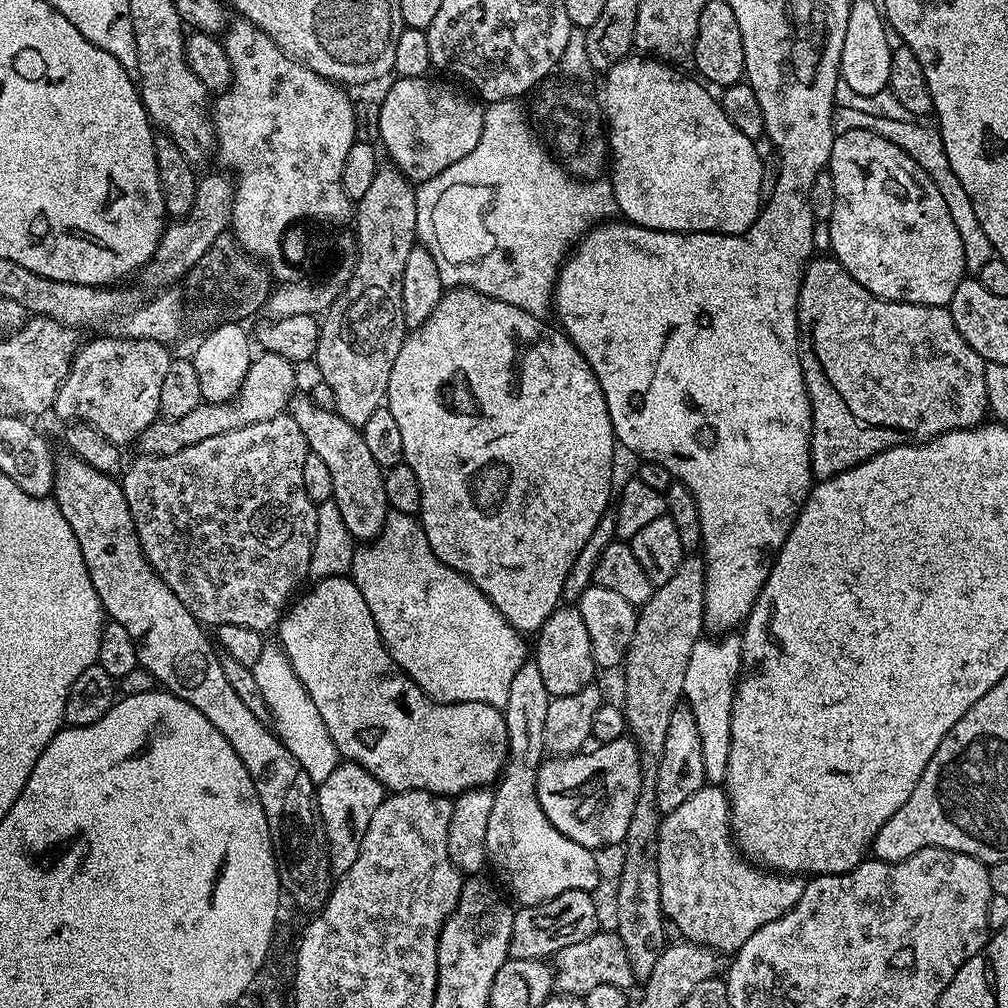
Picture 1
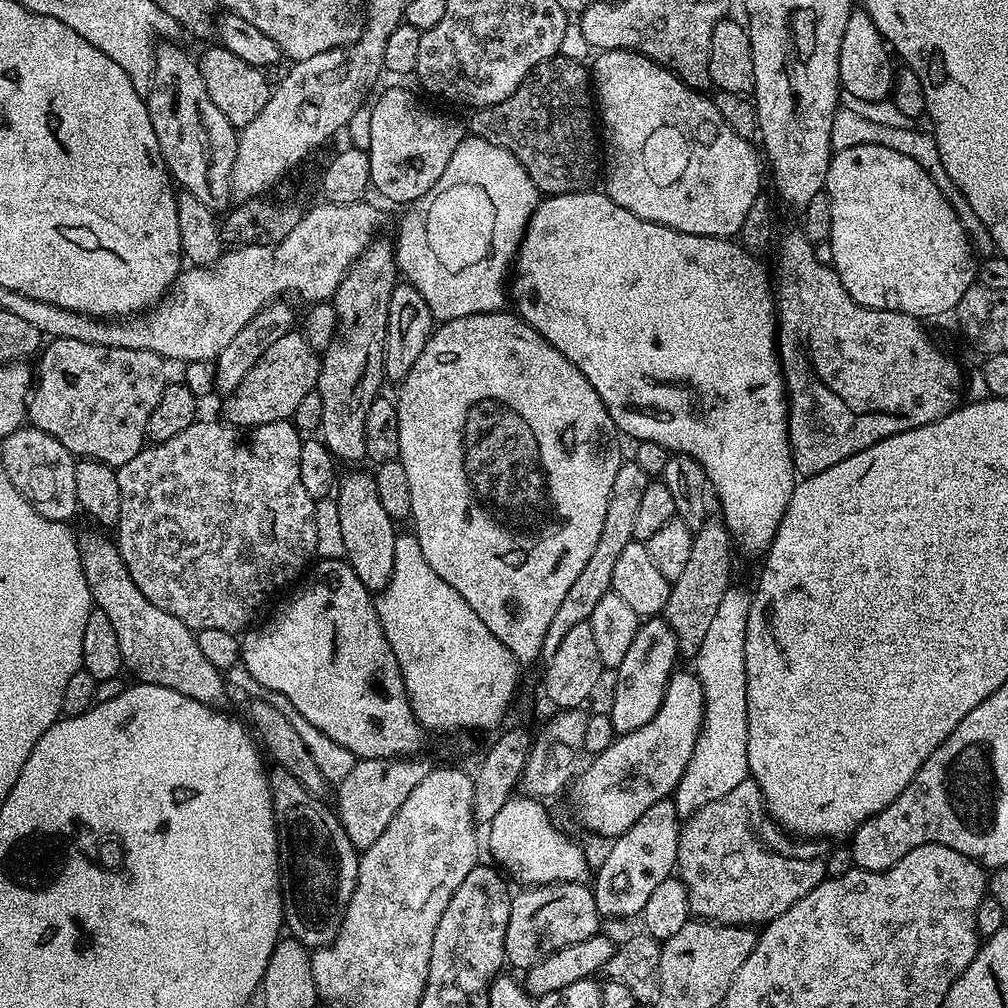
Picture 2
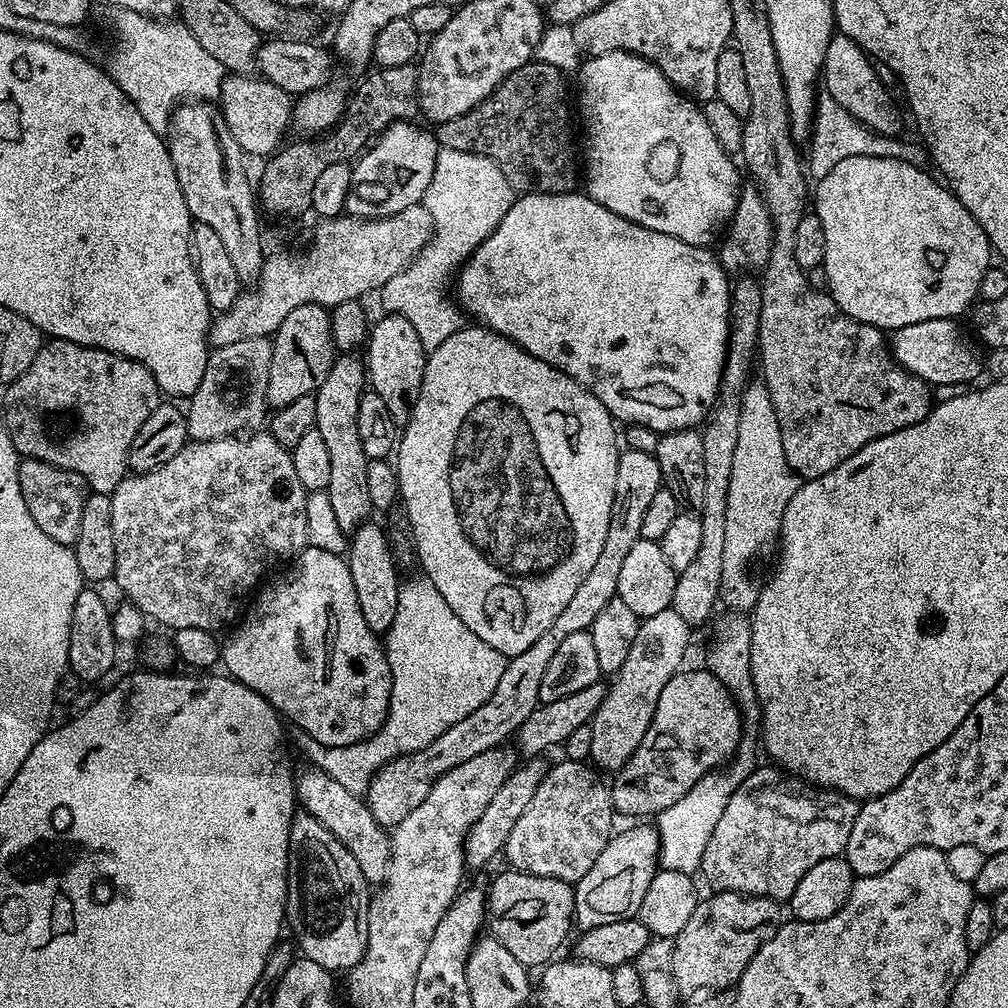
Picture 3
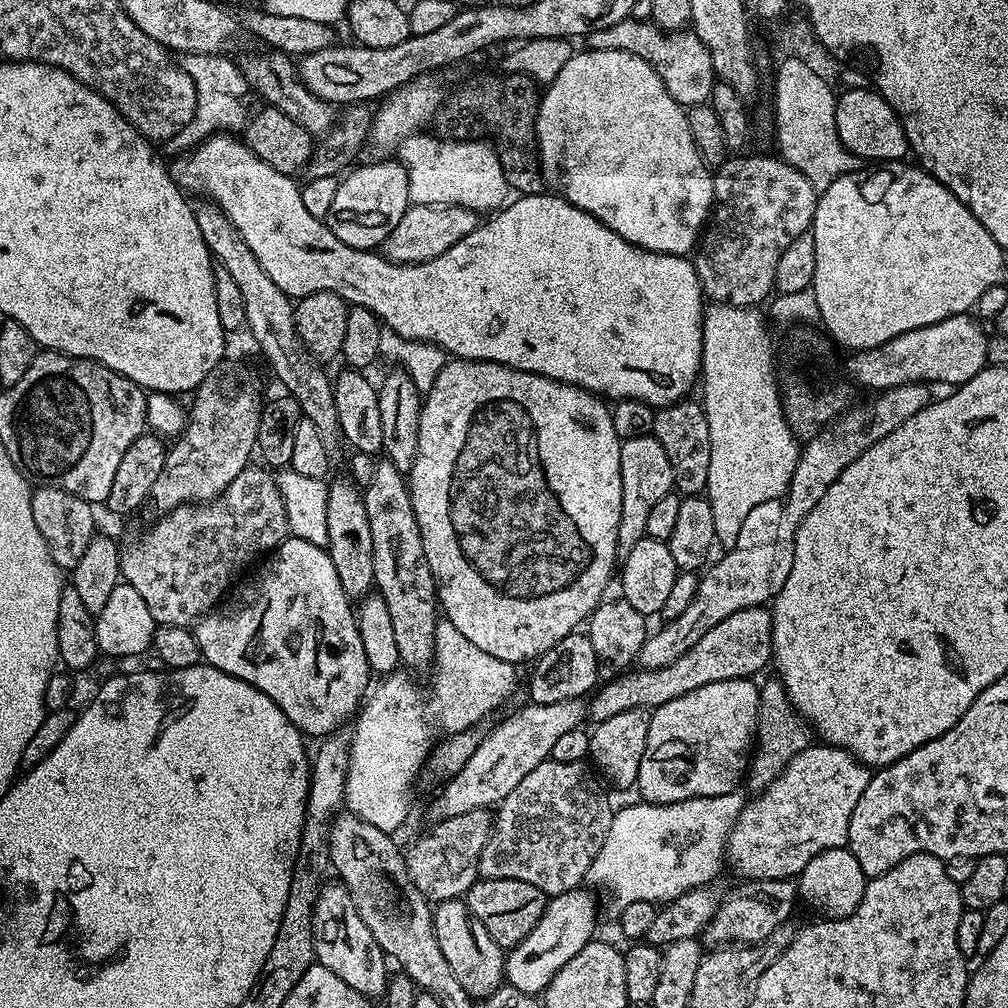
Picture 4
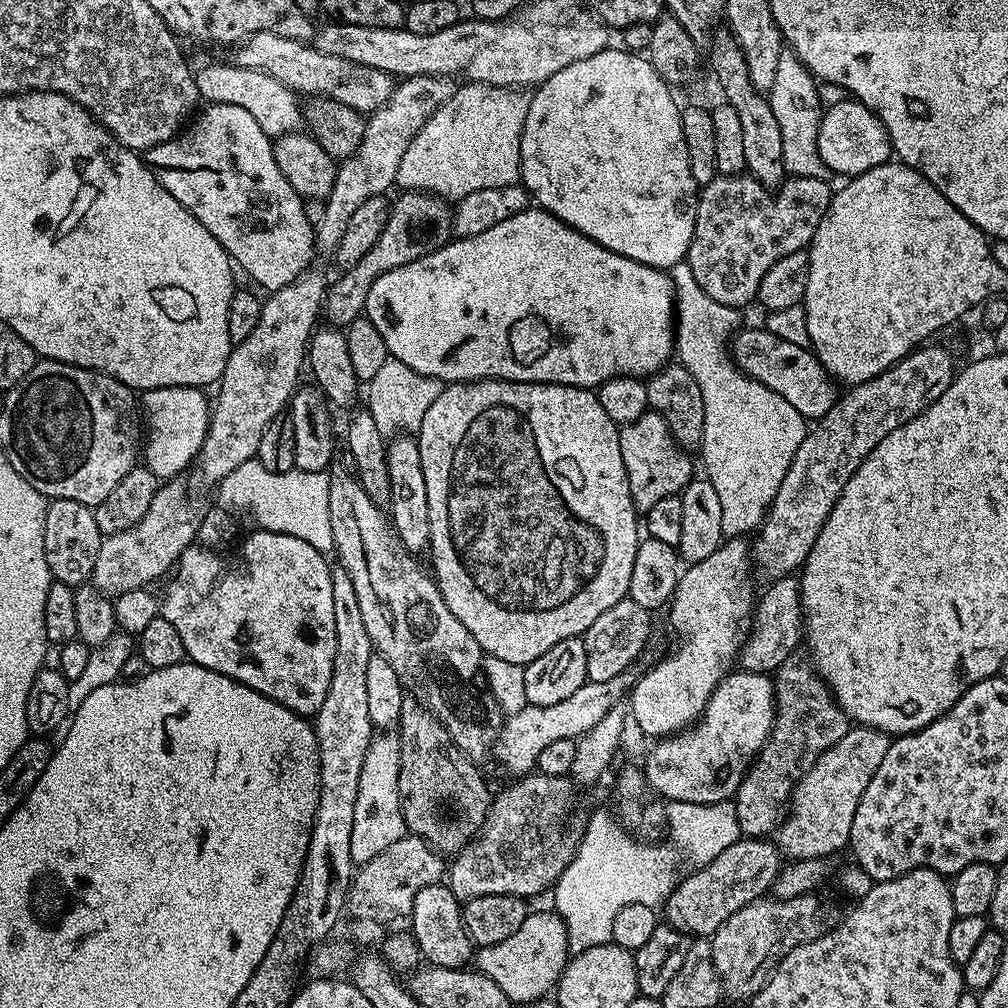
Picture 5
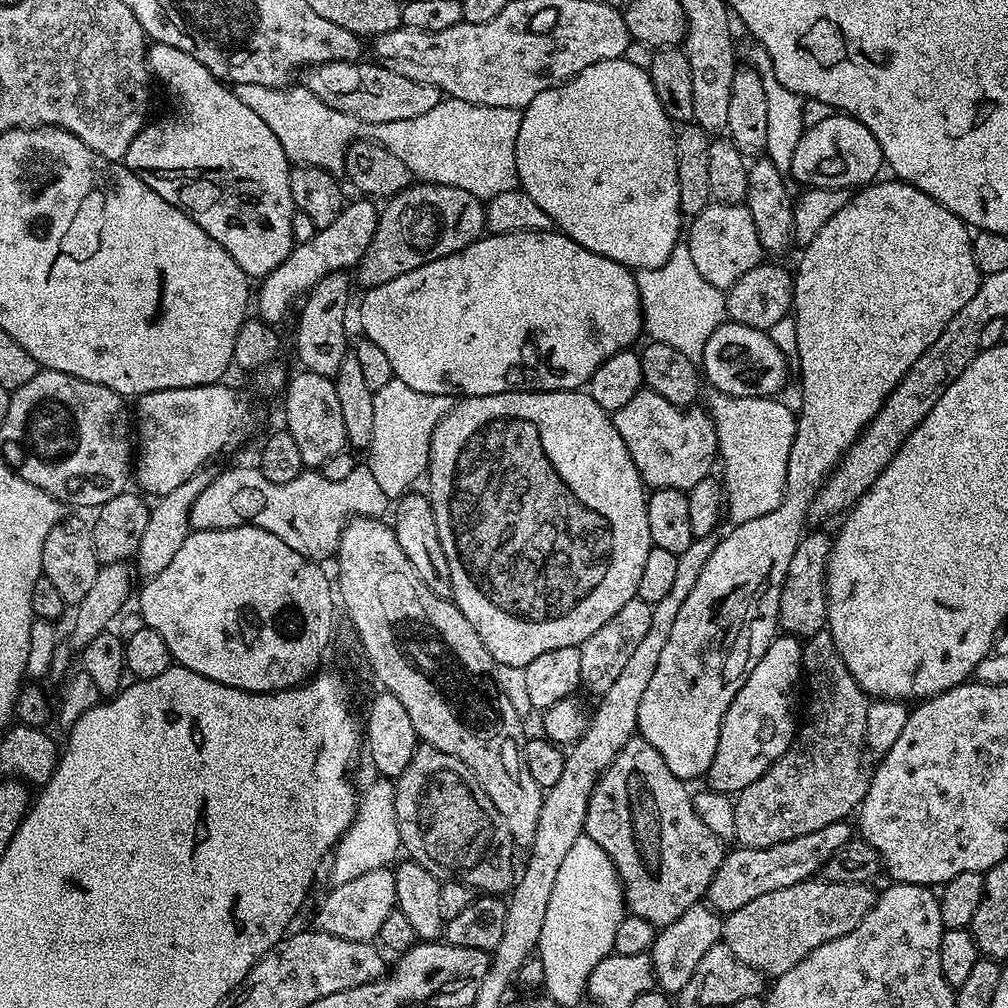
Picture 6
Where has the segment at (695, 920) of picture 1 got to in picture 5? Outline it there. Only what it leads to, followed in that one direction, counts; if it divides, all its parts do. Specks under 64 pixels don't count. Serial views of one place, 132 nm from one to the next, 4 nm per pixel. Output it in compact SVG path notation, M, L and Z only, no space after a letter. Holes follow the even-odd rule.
M852 726L830 750L823 752L810 766L808 773L803 776L793 790L786 815L780 821L780 827L774 833L774 843L780 849L781 857L789 861L822 858L840 854L848 848L850 826L854 826L854 810L858 810L858 802L862 802L862 794L866 794L866 786L870 786L870 778L874 778L874 770L882 766L882 758L886 758L886 750L890 743L887 732L879 732L877 728Z

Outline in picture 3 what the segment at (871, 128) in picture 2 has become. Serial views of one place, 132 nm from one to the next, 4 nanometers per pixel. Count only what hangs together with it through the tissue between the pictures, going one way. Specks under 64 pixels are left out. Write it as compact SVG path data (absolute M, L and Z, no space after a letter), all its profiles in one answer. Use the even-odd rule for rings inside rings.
M824 94L816 101L816 114L812 117L812 131L806 141L806 168L813 177L819 178L830 174L838 162L845 158L854 158L855 156L865 156L866 158L894 158L895 160L905 160L911 164L921 166L929 163L930 157L928 149L919 143L911 144L900 136L886 136L870 130L858 118L850 114L850 110L838 106L834 98Z

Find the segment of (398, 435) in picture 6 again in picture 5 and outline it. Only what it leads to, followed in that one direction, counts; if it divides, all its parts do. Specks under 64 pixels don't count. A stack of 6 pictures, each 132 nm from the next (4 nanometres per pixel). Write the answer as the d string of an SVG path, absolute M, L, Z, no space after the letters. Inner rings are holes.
M390 358L382 362L378 374L374 374L374 378L367 381L366 410L374 418L378 430L382 430L385 438L395 437L397 434L412 434L419 429L422 418L426 418L426 410L430 410L431 404L438 398L438 394L442 394L444 387L445 381L426 374L418 374L410 370L406 362Z

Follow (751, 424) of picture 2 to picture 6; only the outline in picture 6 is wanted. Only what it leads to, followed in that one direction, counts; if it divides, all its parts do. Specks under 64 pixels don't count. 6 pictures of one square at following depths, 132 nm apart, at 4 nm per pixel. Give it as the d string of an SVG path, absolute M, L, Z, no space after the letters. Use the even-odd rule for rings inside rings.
M153 43L147 49L146 59L149 73L155 79L156 76L160 79L161 86L168 91L168 96L172 99L172 113L162 117L161 120L153 119L145 124L144 129L134 138L134 142L130 142L130 150L126 150L123 164L135 176L142 178L142 182L146 182L146 186L150 186L150 190L154 190L154 194L166 198L166 202L179 204L187 216L194 218L194 222L198 222L198 226L202 226L202 230L206 230L206 234L210 234L210 238L214 238L214 242L218 242L218 246L225 248L230 254L230 258L234 262L238 262L238 266L244 271L245 276L249 278L269 276L282 262L286 262L286 258L292 253L294 247L290 234L290 218L294 211L290 194L290 178L288 177L290 161L282 150L282 142L278 142L278 138L274 138L274 130L270 130L270 126L266 126L266 122L262 122L262 118L258 118L258 114L254 114L254 110L250 110L250 106L238 102L235 91L225 81L220 80L210 70L206 70L206 66L202 66L202 62L198 62L198 58L190 58L190 54L186 54L186 50L178 50L178 46ZM559 230L547 232L511 232L497 236L485 234L470 246L458 250L449 256L438 258L434 262L426 262L418 266L418 270L410 270L410 274L398 274L398 278L390 278L390 282L382 282L382 286L374 286L363 293L364 301L360 304L360 328L363 335L374 346L379 346L386 358L390 358L390 366L395 379L406 382L422 394L442 394L453 398L466 396L489 396L503 392L571 392L580 390L588 380L610 358L619 352L627 352L632 344L644 332L644 311L640 305L640 295L636 285L633 269L624 264L614 262L602 254L594 254L586 250L578 242L565 236Z

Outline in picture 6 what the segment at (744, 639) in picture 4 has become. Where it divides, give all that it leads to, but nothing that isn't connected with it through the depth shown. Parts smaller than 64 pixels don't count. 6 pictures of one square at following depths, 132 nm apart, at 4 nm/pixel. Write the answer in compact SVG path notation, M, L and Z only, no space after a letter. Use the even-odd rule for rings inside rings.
M811 532L800 537L798 550L794 550L794 558L790 558L790 570L786 570L786 582L782 586L780 599L779 627L787 635L801 638L825 631L828 623L826 574L832 540L824 532Z

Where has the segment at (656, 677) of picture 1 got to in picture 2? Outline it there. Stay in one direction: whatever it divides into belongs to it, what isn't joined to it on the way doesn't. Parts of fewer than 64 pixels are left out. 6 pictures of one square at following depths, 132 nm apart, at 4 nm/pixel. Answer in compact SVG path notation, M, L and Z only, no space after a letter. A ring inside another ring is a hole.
M709 518L692 537L686 570L682 570L682 574L678 574L678 578L671 581L670 598L662 616L668 621L670 630L674 630L677 649L683 655L685 652L688 658L695 657L702 646L702 637L706 635L706 630L718 611L718 601L730 587L728 575L732 572L732 552L734 553L732 537L729 536L723 519Z

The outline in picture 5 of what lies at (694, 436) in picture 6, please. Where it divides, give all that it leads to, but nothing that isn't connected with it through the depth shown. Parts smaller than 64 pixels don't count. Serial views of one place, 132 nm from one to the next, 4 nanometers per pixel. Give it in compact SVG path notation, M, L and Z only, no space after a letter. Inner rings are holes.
M649 410L642 414L642 418L634 418L634 422L623 425L620 428L620 445L626 478L630 482L630 498L637 513L647 514L650 506L662 502L662 498L679 496L694 479L692 460L688 457L691 455L676 441L674 434L670 434L670 426L666 426L666 418L662 418L662 414Z

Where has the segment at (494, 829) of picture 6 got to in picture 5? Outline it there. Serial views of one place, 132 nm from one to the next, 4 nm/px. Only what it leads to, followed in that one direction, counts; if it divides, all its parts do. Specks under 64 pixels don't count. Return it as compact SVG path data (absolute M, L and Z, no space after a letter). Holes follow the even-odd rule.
M405 695L398 725L400 737L400 809L405 829L441 854L457 854L480 833L493 793L480 777L477 761L465 754L433 712L415 695Z

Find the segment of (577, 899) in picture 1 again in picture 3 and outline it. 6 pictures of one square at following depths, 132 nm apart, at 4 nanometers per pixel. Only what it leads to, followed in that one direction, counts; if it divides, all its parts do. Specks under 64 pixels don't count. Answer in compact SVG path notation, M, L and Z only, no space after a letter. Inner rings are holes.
M505 870L487 885L486 924L491 935L514 954L525 966L544 966L557 955L568 931L573 931L575 887L558 878L538 877L534 874Z

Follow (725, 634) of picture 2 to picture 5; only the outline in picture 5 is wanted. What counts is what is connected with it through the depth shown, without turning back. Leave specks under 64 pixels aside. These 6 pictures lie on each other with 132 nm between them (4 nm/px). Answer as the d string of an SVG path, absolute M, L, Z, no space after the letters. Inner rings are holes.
M674 800L667 807L663 809L663 814L668 840L661 844L648 844L652 842L637 838L611 811L608 813L604 808L598 809L589 818L584 830L582 828L573 858L552 888L553 907L567 928L571 953L609 943L614 914L618 910L630 903L644 903L659 909L676 889L685 869L695 870L714 862L722 850L734 846L734 842L742 838L736 805L732 800L717 804Z

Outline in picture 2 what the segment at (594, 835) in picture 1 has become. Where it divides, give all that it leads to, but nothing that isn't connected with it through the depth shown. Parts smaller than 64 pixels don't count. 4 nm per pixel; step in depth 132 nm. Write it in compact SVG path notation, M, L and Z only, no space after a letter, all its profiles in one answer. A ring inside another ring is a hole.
M680 671L669 676L658 714L646 726L617 735L606 750L591 757L592 765L575 777L570 793L581 822L590 831L607 838L621 836L654 802L667 800L675 793L704 721L702 684L695 671Z

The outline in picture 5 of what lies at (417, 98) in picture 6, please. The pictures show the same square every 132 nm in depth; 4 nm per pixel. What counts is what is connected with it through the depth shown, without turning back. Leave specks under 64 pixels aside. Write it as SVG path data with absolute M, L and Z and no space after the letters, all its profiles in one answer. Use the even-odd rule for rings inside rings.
M259 32L249 36L230 56L231 63L246 66L246 70L262 70L270 78L278 78L297 94L305 92L308 98L323 98L350 106L361 114L377 112L388 101L394 87L394 77L388 72L374 70L370 66L358 66L346 58L334 58L334 54L322 54L311 43L282 38L282 34Z

